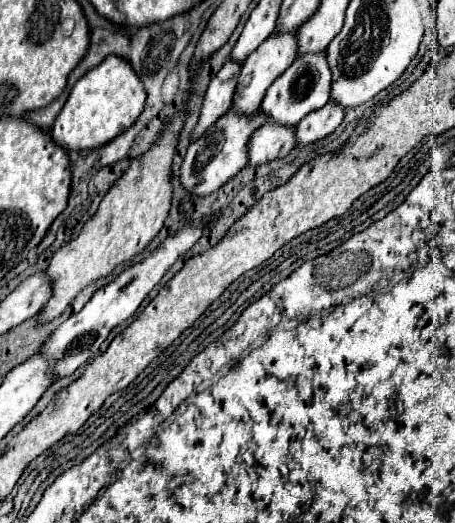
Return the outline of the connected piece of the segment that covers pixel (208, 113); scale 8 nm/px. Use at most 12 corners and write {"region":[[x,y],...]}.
{"region":[[230,59],[210,81],[192,137],[232,105],[242,63]]}

